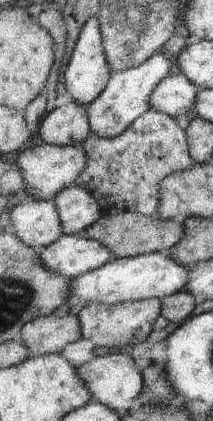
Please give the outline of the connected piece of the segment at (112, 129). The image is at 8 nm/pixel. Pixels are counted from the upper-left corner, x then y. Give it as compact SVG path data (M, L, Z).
M161 52L155 53L149 60L142 65L121 71L113 72L103 94L98 100L88 106L88 117L93 134L102 139L112 139L121 136L139 117L151 110L151 94L158 84L167 77L171 76L171 60Z

